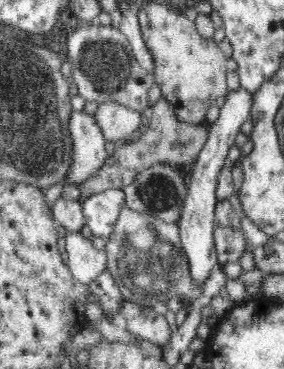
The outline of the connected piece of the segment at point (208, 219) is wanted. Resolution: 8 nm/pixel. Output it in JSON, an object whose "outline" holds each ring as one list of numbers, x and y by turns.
{"outline":[[236,89,231,93,226,92,227,98,220,110,219,117,207,128,208,138,200,150,196,160,188,168,191,171,190,186,187,189,185,205,182,207,181,217,178,220,179,235,183,252,188,259,188,281,203,288,203,282,210,276,214,266,220,262,217,259,214,241,214,212,216,210,217,176,226,160,230,147,236,144,240,133,240,126,248,120,251,115,253,104,252,94,246,89]]}

